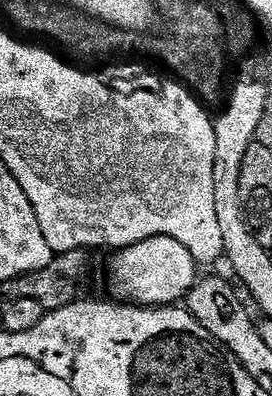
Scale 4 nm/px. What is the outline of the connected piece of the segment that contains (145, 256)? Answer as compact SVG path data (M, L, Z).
M152 237L138 245L119 248L113 255L116 256L108 267L108 291L113 300L121 303L142 307L170 307L187 300L193 285L198 282L198 265L194 257L190 257L190 249L186 249L186 245L178 245L178 241L170 237Z

